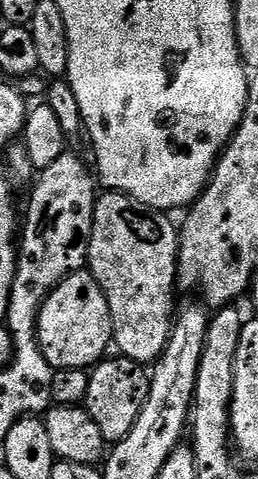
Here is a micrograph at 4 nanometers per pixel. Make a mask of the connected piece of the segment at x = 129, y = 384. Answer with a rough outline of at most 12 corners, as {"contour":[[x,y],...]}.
{"contour":[[123,357],[91,368],[83,406],[105,444],[134,429],[149,372]]}

